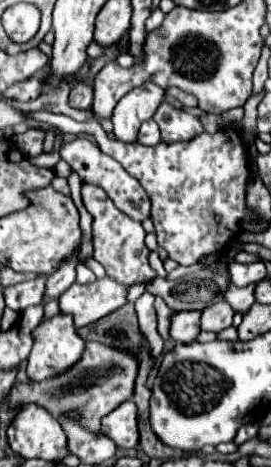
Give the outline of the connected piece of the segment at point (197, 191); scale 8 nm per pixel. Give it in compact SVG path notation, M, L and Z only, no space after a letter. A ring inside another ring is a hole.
M48 111L30 113L30 117L52 123L62 133L94 135L102 153L116 159L148 193L158 245L180 265L194 265L204 255L224 251L230 239L240 231L240 223L252 217L252 211L246 207L246 183L250 175L248 159L244 155L240 133L234 129L222 129L214 135L202 133L186 143L158 143L146 147L140 143L120 143L118 139L110 139L96 119L78 123L66 115L54 115Z

